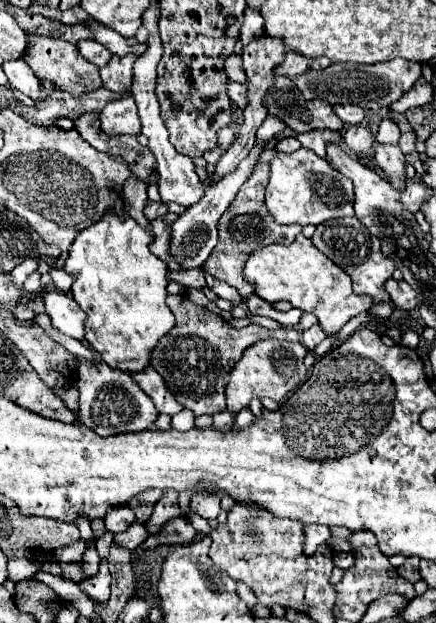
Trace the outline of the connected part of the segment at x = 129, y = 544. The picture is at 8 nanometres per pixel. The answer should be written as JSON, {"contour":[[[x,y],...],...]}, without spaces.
{"contour":[[[134,520],[134,522],[128,526],[128,530],[114,534],[114,542],[122,544],[122,546],[126,546],[126,548],[130,548],[130,550],[136,550],[146,538],[148,538],[146,524],[144,524],[144,522],[138,522],[138,520]]]}

